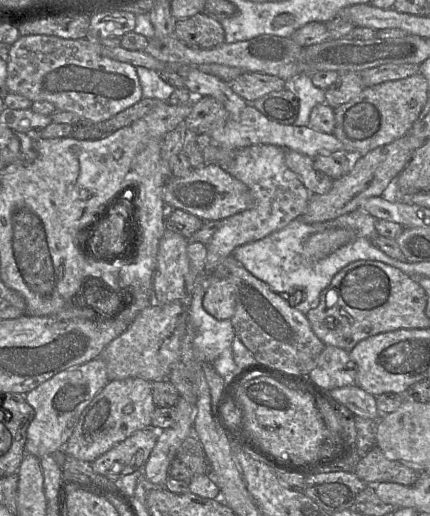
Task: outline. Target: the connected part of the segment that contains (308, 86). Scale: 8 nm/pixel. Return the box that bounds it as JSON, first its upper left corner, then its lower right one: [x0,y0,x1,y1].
[287,74,325,126]

